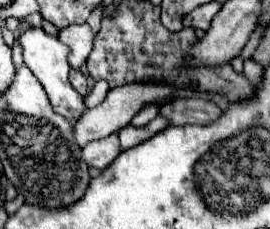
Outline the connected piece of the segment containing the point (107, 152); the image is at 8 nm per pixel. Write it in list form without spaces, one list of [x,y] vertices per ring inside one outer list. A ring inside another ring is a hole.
[[[109,135],[105,139],[91,141],[83,147],[85,163],[89,163],[89,167],[97,167],[97,169],[105,169],[119,153],[121,153],[121,149],[119,149],[117,135]]]

